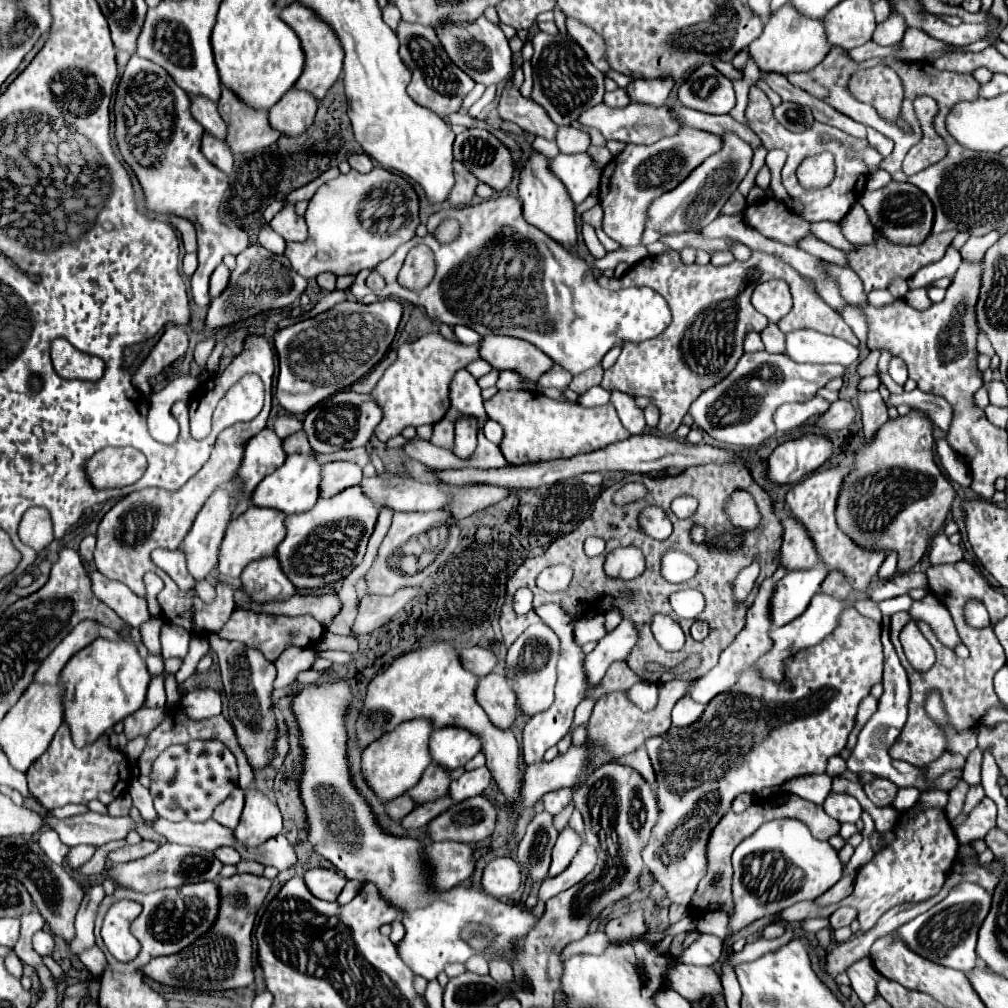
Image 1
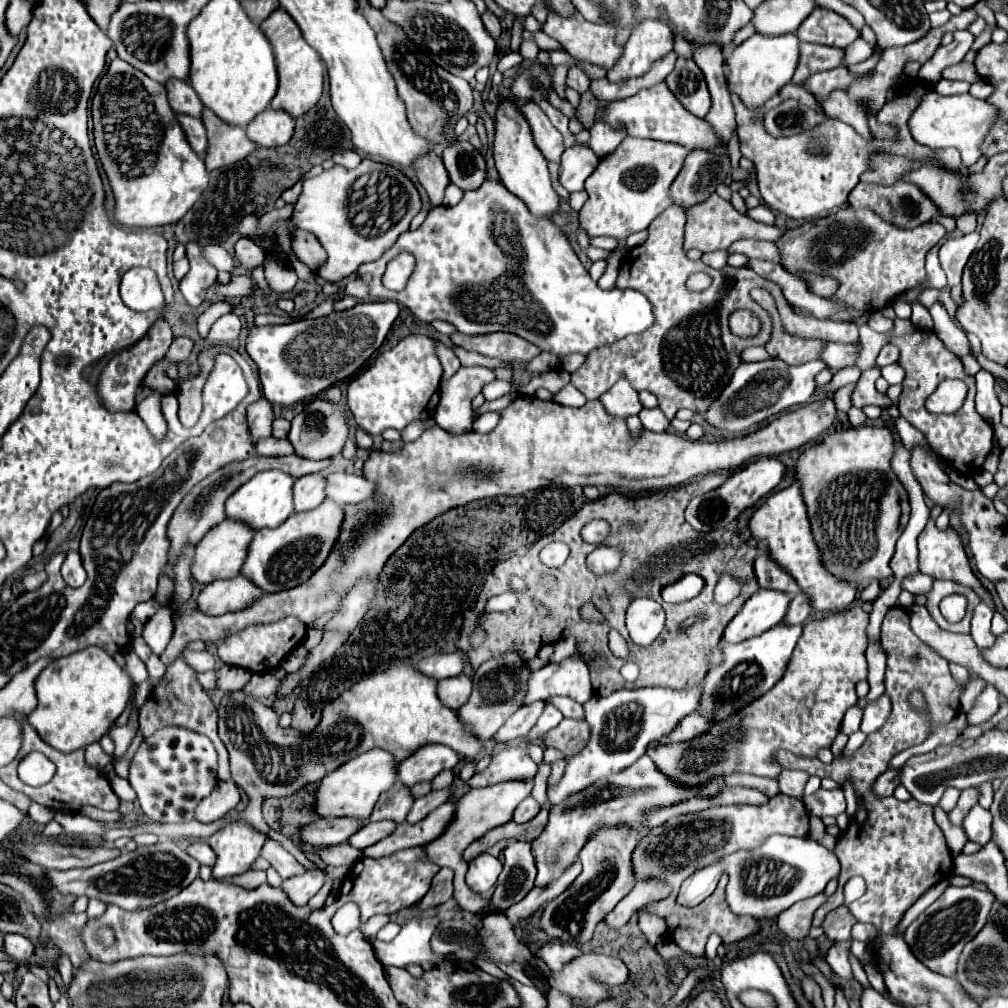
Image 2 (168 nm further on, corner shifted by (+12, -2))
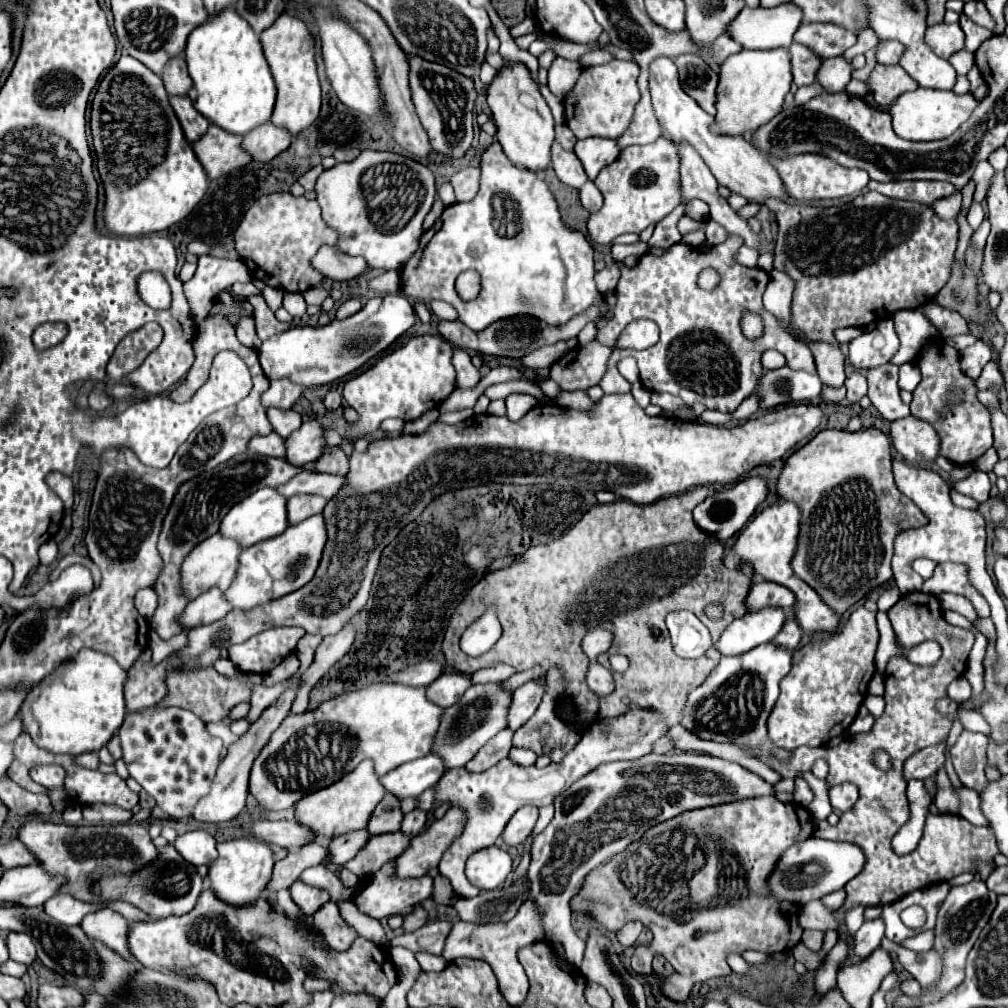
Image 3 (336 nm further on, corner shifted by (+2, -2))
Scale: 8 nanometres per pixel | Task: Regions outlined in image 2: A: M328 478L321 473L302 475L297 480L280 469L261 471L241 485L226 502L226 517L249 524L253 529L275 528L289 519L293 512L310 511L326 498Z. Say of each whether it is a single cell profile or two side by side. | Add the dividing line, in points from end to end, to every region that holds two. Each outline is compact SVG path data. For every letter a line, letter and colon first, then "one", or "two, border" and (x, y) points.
A: two, border (296, 480), (292, 487), (294, 511)

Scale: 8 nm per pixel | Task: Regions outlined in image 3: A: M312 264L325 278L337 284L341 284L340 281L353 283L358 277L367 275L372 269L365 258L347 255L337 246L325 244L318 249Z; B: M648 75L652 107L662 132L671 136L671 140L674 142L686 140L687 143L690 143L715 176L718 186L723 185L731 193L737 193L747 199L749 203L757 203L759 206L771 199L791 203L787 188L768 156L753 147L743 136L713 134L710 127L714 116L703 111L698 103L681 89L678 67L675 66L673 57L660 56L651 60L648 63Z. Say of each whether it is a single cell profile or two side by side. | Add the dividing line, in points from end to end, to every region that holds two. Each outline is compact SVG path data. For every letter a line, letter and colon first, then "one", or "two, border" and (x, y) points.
A: one
B: one

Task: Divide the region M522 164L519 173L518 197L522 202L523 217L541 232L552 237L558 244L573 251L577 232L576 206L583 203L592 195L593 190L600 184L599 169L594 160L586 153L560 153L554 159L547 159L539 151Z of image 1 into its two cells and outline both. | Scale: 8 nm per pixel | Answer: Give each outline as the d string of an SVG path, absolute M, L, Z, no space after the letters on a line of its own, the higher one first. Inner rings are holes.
M539 151L532 152L533 155L528 157L528 160L522 164L519 173L518 197L522 202L523 217L527 223L552 237L558 244L564 245L565 248L573 251L576 239L578 239L576 206L573 204L569 193L566 192L565 185L550 170L550 160Z
M560 153L550 160L550 170L566 187L575 206L583 203L600 184L599 169L586 153Z

